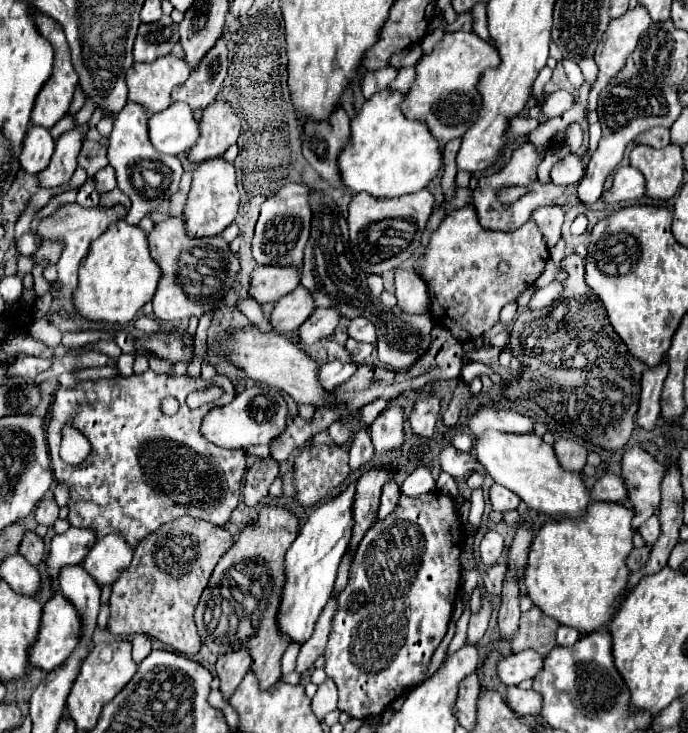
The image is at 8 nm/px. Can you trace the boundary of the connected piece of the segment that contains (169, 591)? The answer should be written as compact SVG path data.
M181 517L145 537L133 551L129 569L113 585L109 631L129 637L143 633L181 655L195 655L201 649L201 639L193 621L193 609L215 565L231 545L233 537L227 529L195 517Z

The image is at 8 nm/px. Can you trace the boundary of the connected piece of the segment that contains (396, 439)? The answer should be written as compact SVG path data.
M389 407L369 427L377 455L387 455L403 445L403 409Z

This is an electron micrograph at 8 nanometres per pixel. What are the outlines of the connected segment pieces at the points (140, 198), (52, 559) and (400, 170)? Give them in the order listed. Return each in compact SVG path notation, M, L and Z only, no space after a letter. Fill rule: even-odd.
M127 101L127 105L121 109L121 113L115 117L113 121L113 133L109 137L109 149L107 149L107 159L109 159L109 165L115 169L115 175L117 175L117 187L131 199L131 206L129 213L123 217L127 223L137 223L141 221L147 214L153 212L156 208L156 204L163 201L166 196L171 196L175 193L179 187L183 175L183 167L181 161L173 155L161 155L157 149L153 149L151 141L149 141L149 129L147 129L147 113L145 109L141 109L139 103L133 103L133 101ZM141 161L163 161L163 165L171 170L171 184L164 191L161 192L156 198L149 199L145 196L145 193L137 191L137 187L133 185L133 169L137 163Z
M69 527L65 533L55 535L51 539L49 557L45 559L45 565L53 581L55 593L59 591L61 569L69 565L79 565L85 559L85 553L89 553L89 549L93 547L95 539L97 537L93 535L93 529L77 529L77 527Z
M379 91L367 99L353 117L349 145L345 145L337 157L341 183L353 193L369 193L379 199L417 193L425 189L441 169L441 147L433 141L425 125L397 111L401 97L405 97L405 93Z

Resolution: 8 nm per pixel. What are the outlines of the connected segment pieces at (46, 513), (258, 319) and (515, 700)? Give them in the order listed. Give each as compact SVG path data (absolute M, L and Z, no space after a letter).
M43 499L43 501L37 503L35 519L37 519L39 525L51 527L51 525L57 521L57 517L59 517L59 507L53 503L53 499L51 499L51 501L45 501L45 499Z
M239 299L237 301L237 309L253 323L253 325L261 325L261 329L273 329L271 325L269 325L269 319L267 319L267 315L263 315L263 311L261 311L261 305L257 305L253 299Z
M507 687L507 705L521 717L537 717L541 711L541 699L537 693L523 691L519 687Z

